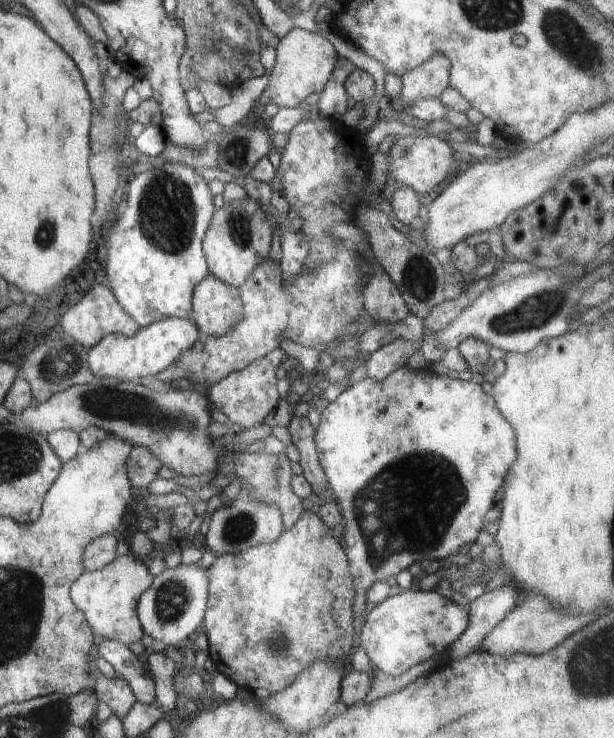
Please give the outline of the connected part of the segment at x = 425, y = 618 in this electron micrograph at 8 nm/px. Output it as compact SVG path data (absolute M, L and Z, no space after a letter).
M416 588L388 597L364 617L362 627L358 629L357 644L364 648L375 669L390 676L400 676L412 666L445 653L469 623L468 613L462 606L436 591Z

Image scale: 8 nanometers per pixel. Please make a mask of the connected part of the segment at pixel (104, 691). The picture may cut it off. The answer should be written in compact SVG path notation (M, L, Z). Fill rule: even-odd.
M102 674L97 677L95 695L98 701L108 704L111 711L121 719L137 701L130 685L124 679L108 678Z

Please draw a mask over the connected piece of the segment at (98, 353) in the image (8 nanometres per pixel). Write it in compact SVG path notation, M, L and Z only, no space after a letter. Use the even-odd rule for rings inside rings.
M163 318L127 337L109 334L89 350L89 369L94 375L121 381L136 381L143 376L155 376L172 364L178 364L181 356L192 350L198 338L198 328L191 319Z

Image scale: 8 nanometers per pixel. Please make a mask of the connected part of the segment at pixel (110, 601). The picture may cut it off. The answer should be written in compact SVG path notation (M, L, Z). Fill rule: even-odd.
M131 553L117 555L106 568L88 571L78 578L78 582L74 582L74 602L78 602L78 610L90 618L90 626L94 626L96 634L120 641L128 647L132 642L141 642L145 635L136 607L139 598L150 588L153 578L143 559Z

